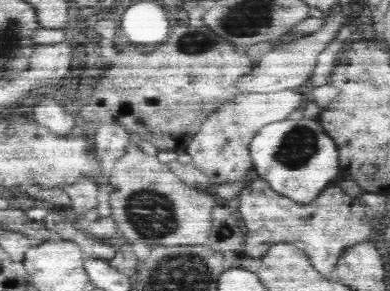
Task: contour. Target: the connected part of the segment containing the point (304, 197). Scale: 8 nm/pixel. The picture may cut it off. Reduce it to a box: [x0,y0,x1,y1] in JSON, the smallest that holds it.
[250,119,339,205]

